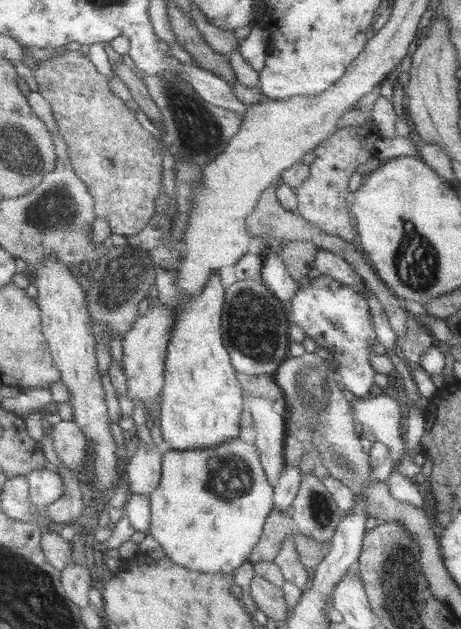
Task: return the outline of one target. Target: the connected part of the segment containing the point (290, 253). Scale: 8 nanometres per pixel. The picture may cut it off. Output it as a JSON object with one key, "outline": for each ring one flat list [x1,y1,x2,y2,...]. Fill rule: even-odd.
{"outline":[[292,240,282,245,280,252,282,252,282,256,284,256,284,260,286,260,286,264,288,264,288,269,293,275,294,280,300,286,303,286,302,281,312,271,316,271,316,259,318,253,322,250,323,248,313,241]]}

